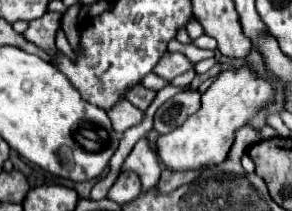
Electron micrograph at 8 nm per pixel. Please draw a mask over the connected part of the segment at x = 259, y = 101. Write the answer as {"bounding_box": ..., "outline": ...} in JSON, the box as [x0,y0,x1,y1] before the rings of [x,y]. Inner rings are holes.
{"bounding_box":[156,67,274,171],"outline":[[[250,67],[236,71],[222,71],[216,81],[202,93],[202,107],[198,113],[188,117],[184,125],[176,127],[172,133],[160,135],[156,139],[156,151],[160,161],[170,171],[198,171],[214,163],[222,163],[234,141],[236,129],[246,125],[260,107],[264,107],[274,95],[274,85],[270,79],[258,79]]]}

